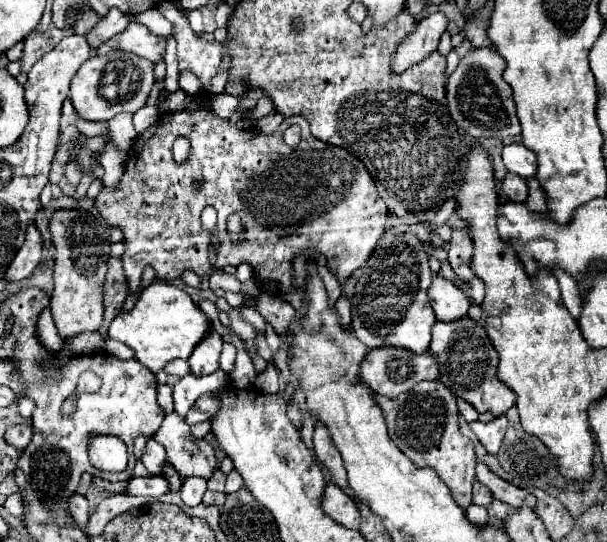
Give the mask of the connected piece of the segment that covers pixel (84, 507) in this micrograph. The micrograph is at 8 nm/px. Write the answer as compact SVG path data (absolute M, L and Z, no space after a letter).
M74 494L68 502L68 512L72 514L72 518L78 522L78 526L86 526L88 522L88 500L86 496L80 496L80 494Z

